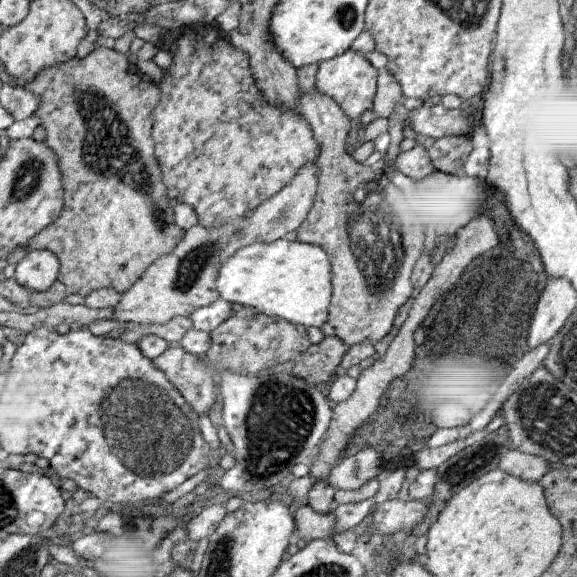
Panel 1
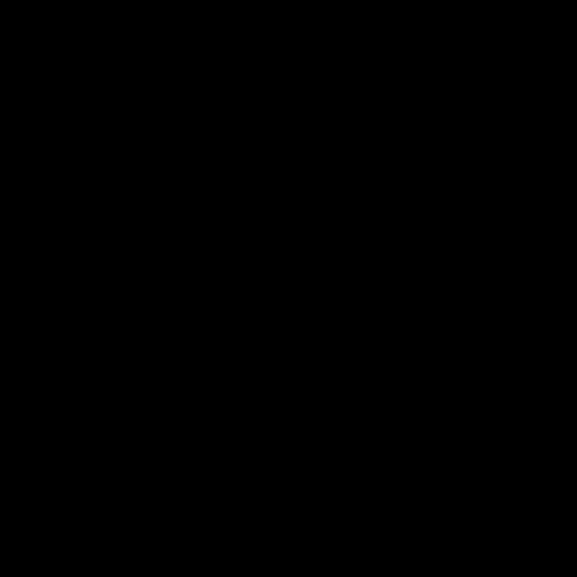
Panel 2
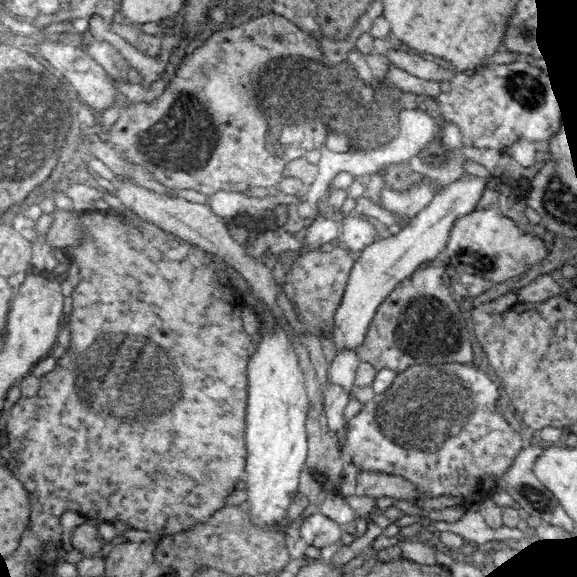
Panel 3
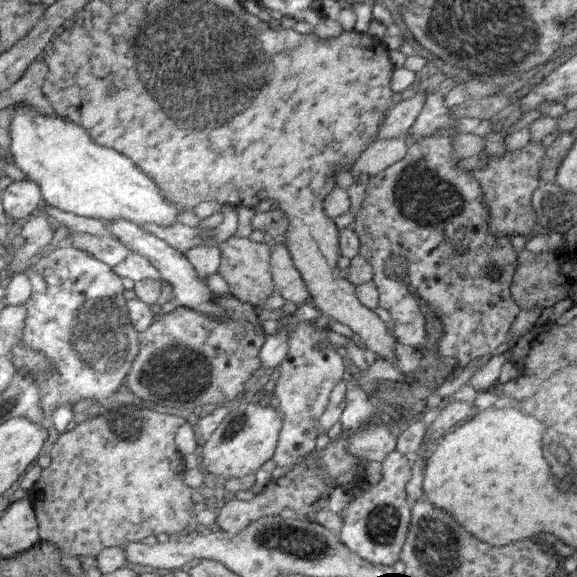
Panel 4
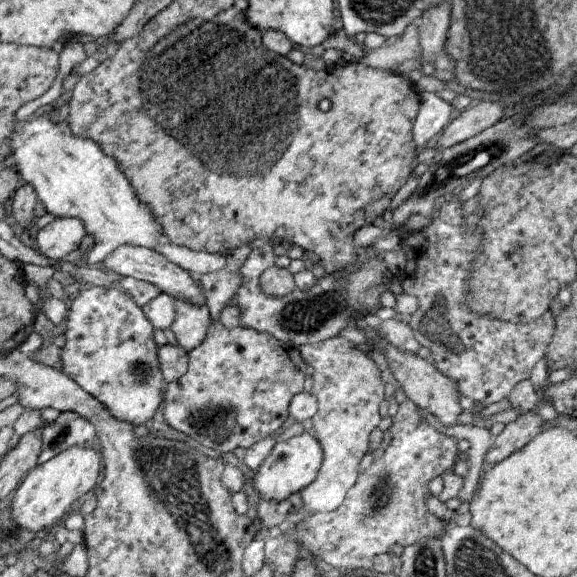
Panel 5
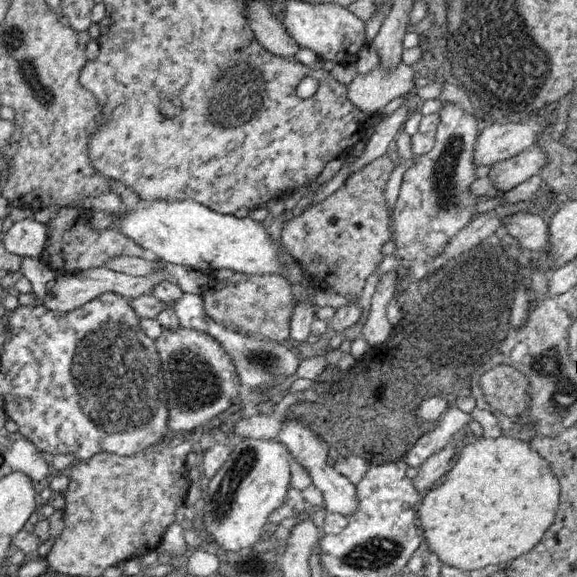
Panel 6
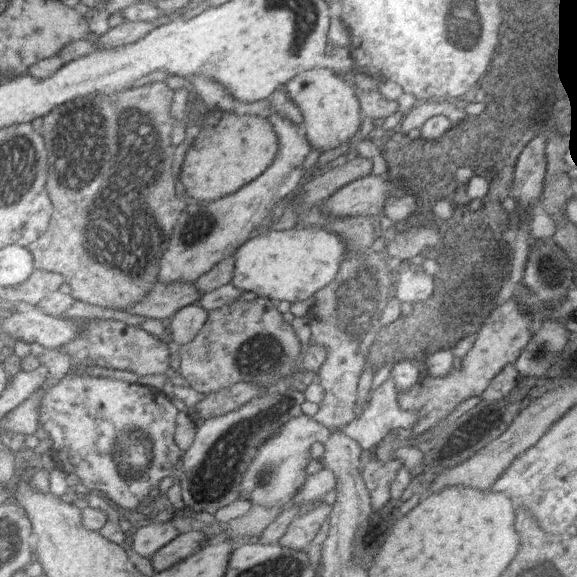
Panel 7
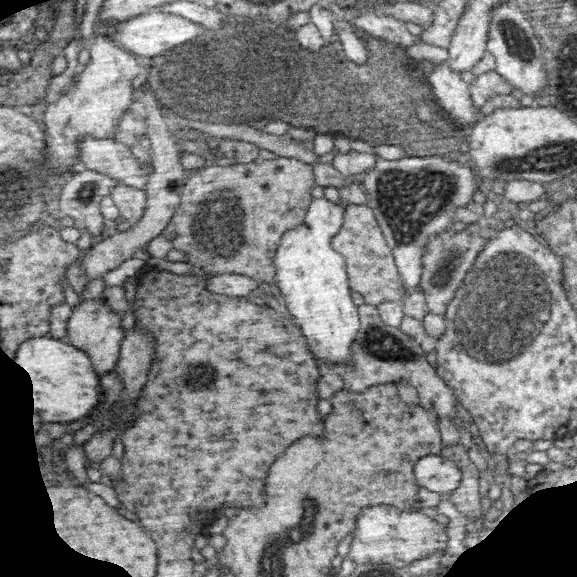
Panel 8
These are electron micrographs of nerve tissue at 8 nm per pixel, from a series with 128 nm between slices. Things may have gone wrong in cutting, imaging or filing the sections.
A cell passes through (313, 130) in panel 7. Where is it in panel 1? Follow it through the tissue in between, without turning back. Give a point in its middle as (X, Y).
(351, 81)

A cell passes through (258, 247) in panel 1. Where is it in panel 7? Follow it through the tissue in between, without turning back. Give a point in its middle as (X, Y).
(289, 266)

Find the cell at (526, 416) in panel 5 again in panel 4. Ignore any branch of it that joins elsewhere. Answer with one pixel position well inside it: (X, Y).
(455, 413)

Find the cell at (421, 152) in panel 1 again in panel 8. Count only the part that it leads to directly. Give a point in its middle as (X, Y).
(131, 202)

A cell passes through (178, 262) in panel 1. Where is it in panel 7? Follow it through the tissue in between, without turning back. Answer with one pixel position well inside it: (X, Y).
(205, 233)

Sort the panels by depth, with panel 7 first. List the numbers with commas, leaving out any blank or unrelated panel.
7, 1, 8, 6, 3, 4, 5

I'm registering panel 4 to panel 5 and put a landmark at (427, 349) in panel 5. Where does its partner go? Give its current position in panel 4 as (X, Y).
(389, 312)

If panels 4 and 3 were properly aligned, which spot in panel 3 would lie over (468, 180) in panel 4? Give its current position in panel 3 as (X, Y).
(163, 100)

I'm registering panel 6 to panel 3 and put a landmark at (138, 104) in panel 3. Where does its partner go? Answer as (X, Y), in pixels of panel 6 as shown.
(488, 172)

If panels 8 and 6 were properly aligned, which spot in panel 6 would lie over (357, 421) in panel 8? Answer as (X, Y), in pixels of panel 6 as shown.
(111, 206)

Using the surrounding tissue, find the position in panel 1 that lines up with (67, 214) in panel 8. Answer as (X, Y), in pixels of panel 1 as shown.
(464, 109)

